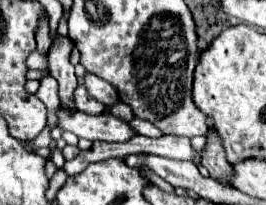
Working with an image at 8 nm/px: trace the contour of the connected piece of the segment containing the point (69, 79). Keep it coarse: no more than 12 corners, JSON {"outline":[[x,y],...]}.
{"outline":[[57,36],[49,50],[49,72],[59,82],[61,106],[77,112],[77,76],[69,54],[73,42]]}

